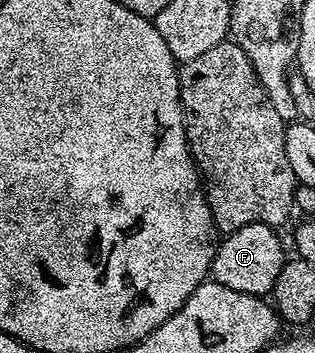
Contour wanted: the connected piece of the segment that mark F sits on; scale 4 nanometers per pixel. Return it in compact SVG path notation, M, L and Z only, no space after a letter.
M251 224L227 233L217 243L212 259L211 279L222 286L230 286L230 290L238 290L238 294L267 297L274 282L278 282L278 274L282 274L282 266L286 263L284 244L276 235L277 229L269 224Z

